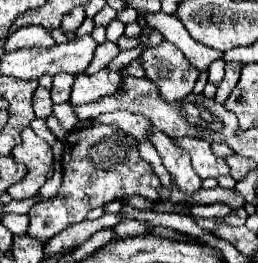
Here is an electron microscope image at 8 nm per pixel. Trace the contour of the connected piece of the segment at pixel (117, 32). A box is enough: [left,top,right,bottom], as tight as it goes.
[107,20,125,42]

